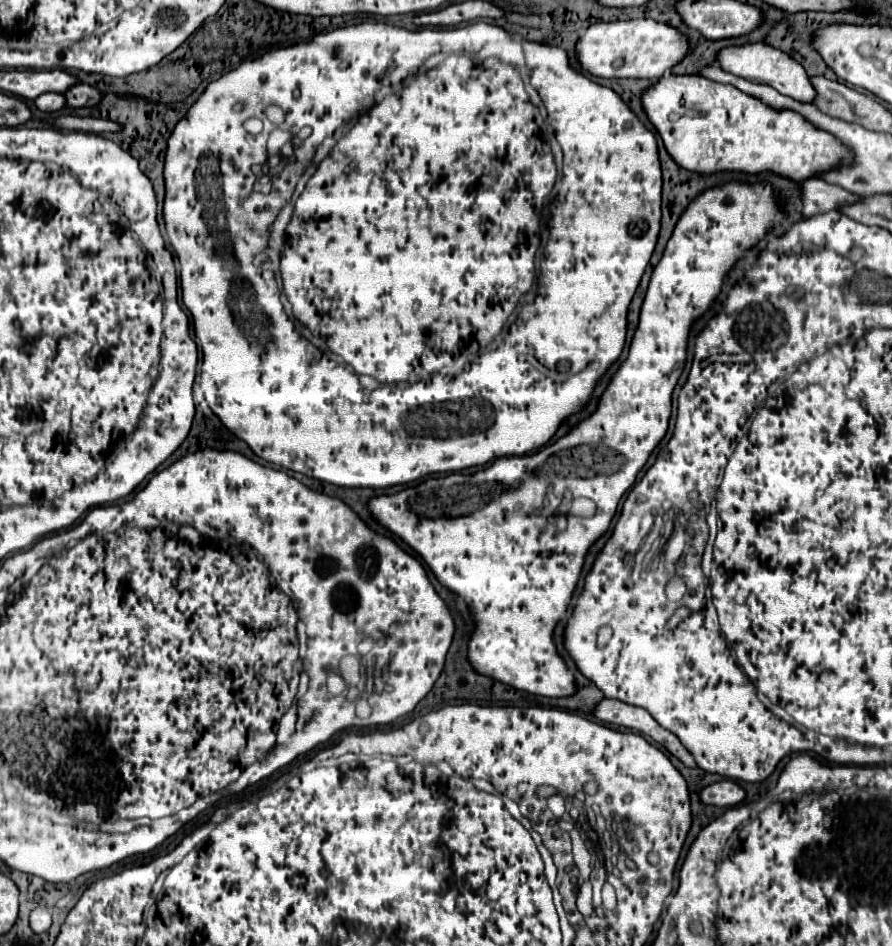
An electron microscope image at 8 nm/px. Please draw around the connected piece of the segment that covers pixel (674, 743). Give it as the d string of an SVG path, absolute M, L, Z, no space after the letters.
M603 699L595 709L595 717L605 721L605 723L611 723L611 725L637 729L643 735L651 737L655 743L663 745L685 767L695 767L691 753L681 745L681 741L671 731L663 729L645 709L635 707L635 705L627 705L627 703L617 701L617 699Z

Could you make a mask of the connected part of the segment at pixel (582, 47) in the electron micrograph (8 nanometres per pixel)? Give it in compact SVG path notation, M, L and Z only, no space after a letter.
M627 19L627 21L599 21L587 29L587 33L577 41L577 55L589 73L605 79L659 79L681 63L691 53L689 35L659 23L653 19Z

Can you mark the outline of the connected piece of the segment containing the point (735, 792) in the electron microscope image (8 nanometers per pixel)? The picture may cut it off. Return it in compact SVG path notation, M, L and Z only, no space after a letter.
M729 779L717 781L701 791L701 801L715 807L735 807L745 799L745 789Z

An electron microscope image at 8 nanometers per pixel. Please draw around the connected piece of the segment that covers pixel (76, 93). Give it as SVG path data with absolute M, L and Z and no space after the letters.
M79 83L79 85L71 87L65 93L65 97L67 97L69 107L95 107L103 99L103 93L93 85Z

